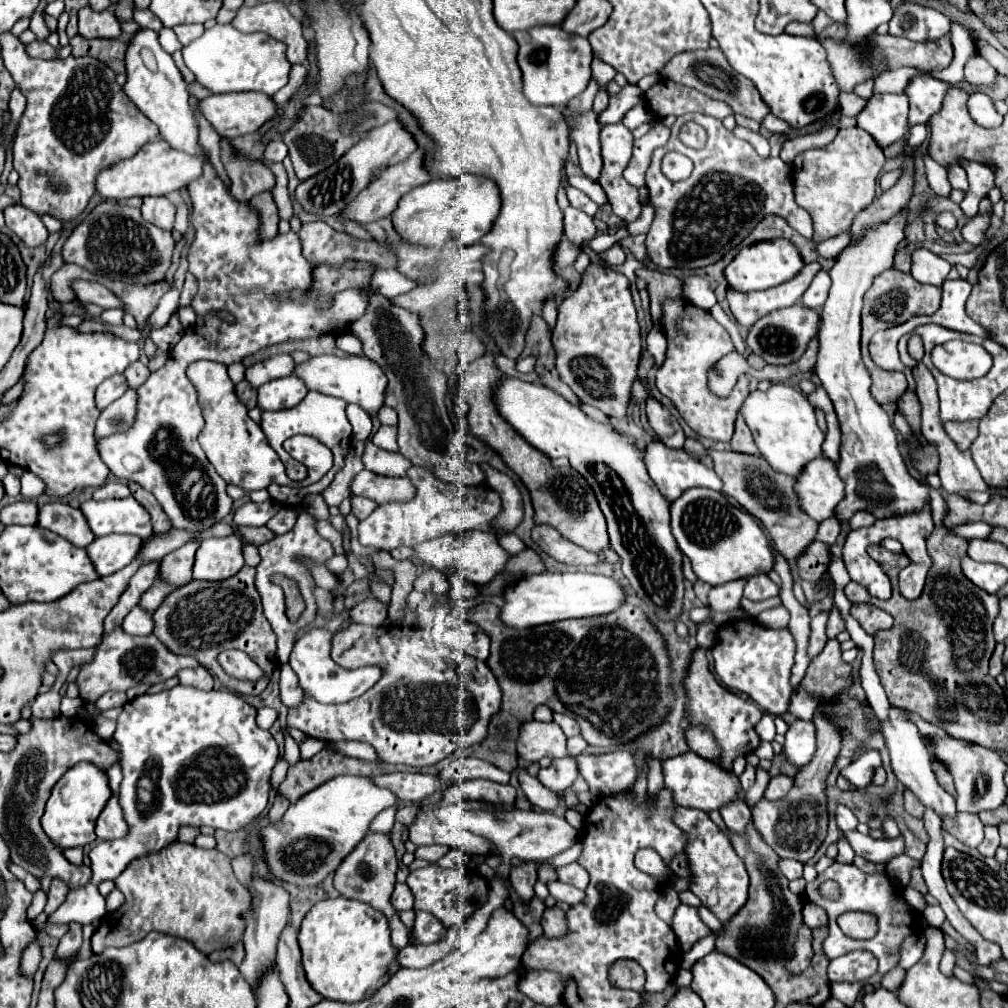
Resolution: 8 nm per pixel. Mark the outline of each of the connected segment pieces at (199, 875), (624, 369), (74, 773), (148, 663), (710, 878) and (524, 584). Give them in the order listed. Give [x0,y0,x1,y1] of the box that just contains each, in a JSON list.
[[92,843,252,955],[552,265,640,417],[42,763,112,849],[76,625,198,703],[672,805,748,923],[500,571,626,629]]

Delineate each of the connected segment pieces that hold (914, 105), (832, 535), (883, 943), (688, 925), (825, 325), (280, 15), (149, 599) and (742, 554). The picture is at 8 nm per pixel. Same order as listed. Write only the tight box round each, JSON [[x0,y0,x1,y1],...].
[[906,75,954,131],[816,519,842,545],[804,861,920,985],[672,905,712,951],[814,209,928,521],[232,1,308,63],[140,577,172,611],[670,487,776,587]]

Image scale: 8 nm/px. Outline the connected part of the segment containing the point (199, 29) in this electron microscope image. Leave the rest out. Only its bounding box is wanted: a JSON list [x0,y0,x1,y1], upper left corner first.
[174,25,204,47]

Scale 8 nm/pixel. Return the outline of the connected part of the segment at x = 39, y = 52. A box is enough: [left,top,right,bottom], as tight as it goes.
[26,41,58,59]

